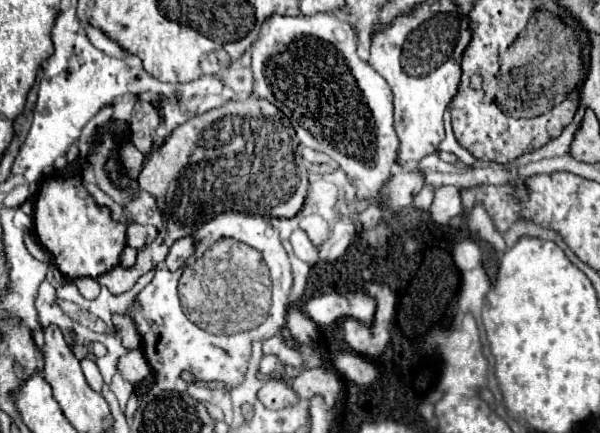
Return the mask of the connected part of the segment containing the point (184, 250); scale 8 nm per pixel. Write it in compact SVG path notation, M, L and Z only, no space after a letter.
M188 235L188 237L178 239L178 241L172 245L172 249L170 249L168 257L166 257L166 265L168 265L168 269L170 269L170 271L174 271L174 269L182 267L182 265L184 265L184 261L186 261L194 251L196 251L194 237L190 237L190 235Z

